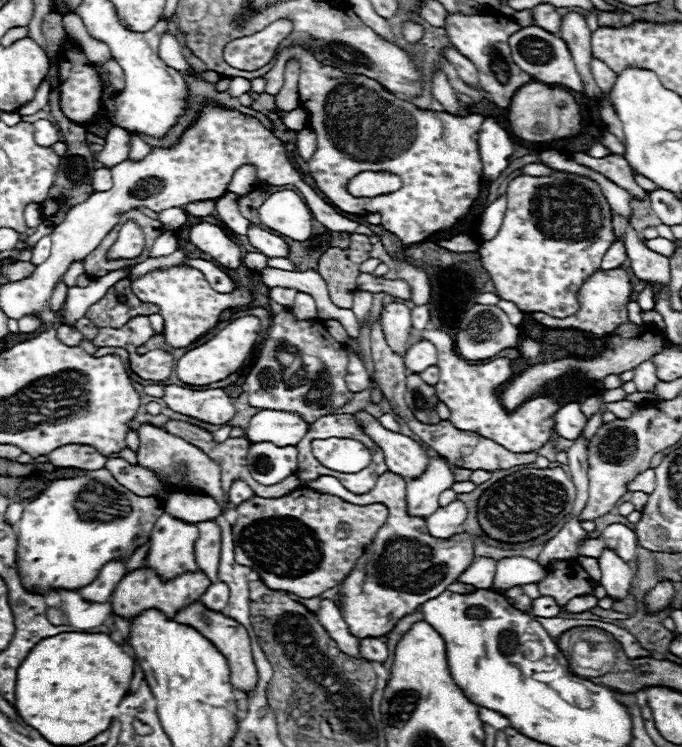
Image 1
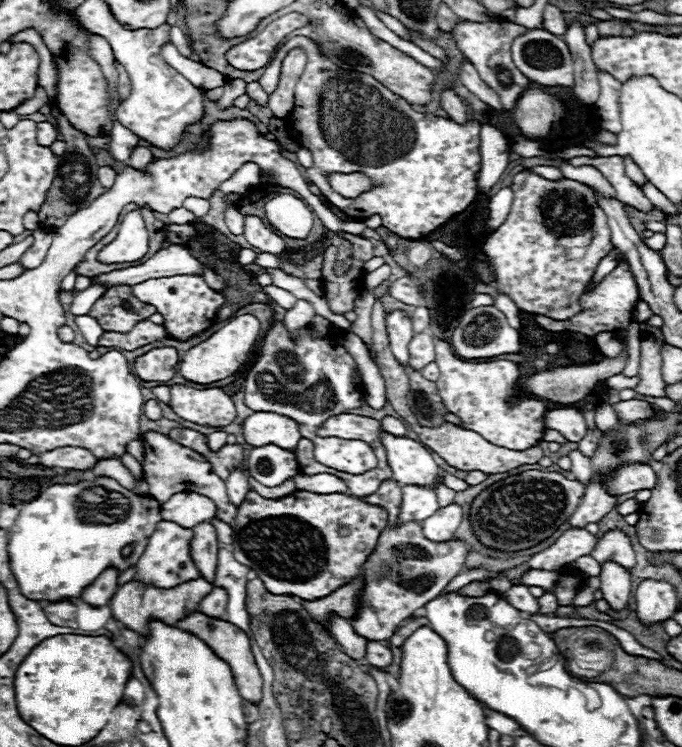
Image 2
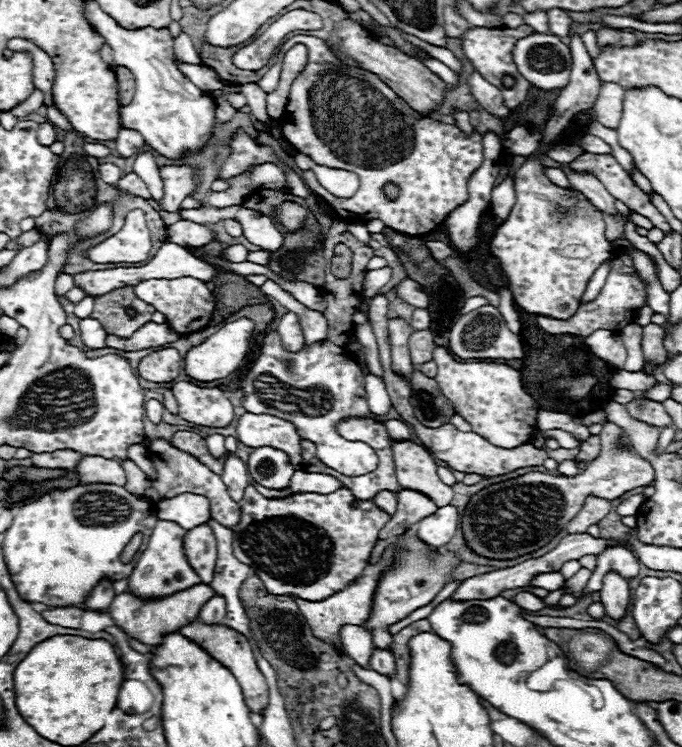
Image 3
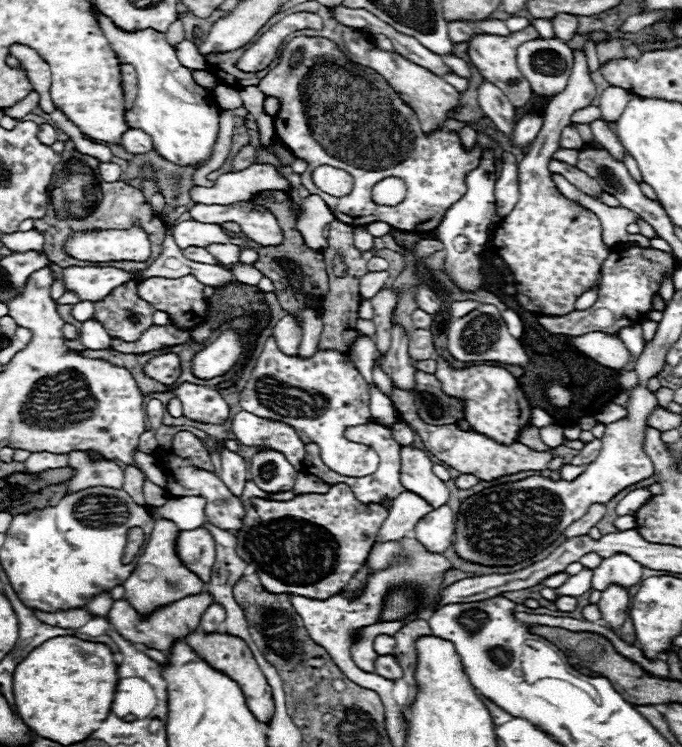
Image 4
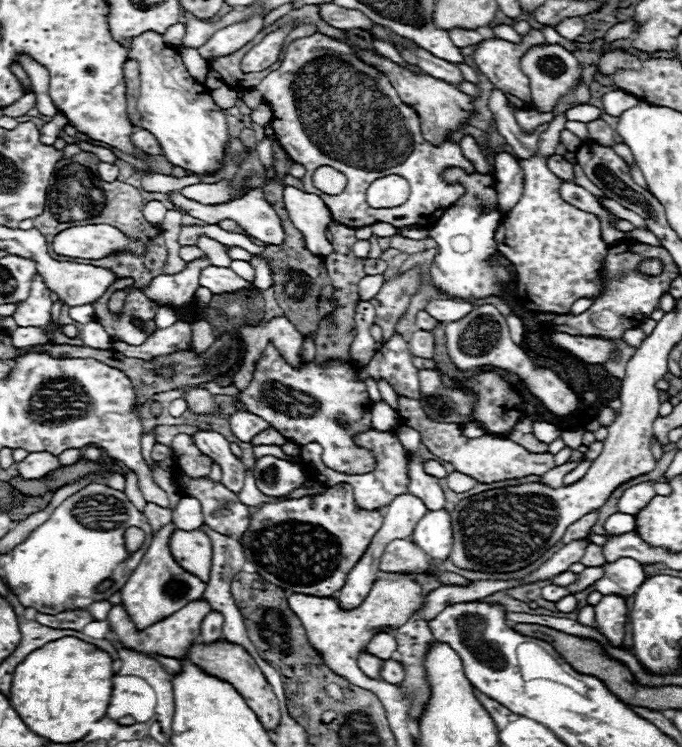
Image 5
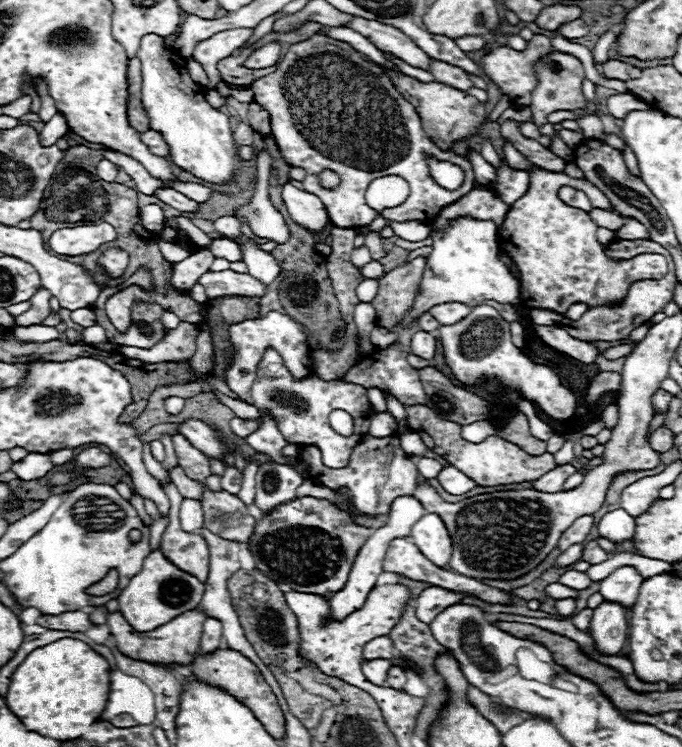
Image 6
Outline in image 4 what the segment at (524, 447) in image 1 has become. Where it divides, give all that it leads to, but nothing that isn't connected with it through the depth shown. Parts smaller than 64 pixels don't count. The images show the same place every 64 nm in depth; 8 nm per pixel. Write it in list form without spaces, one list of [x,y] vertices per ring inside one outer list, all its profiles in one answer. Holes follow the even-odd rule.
[[[442,358],[438,360],[436,378],[442,384],[442,390],[448,392],[448,396],[458,396],[466,404],[466,420],[470,422],[474,432],[480,432],[496,442],[512,444],[516,442],[516,436],[520,428],[524,428],[530,422],[532,406],[524,392],[518,386],[518,380],[504,368],[498,366],[468,366],[462,370],[450,368]]]

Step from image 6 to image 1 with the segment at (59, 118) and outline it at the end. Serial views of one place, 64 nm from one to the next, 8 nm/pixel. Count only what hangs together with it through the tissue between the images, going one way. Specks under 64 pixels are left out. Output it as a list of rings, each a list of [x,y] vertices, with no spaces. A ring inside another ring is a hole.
[[[36,120],[34,122],[34,138],[40,146],[50,148],[52,144],[56,144],[60,140],[60,130],[48,120]]]

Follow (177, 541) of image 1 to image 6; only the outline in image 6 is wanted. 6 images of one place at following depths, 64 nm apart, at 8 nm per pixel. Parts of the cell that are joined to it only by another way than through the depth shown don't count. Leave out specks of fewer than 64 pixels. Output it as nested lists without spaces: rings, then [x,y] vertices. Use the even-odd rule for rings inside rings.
[[[154,550],[144,560],[142,572],[136,574],[128,582],[124,592],[118,596],[118,610],[126,618],[126,622],[136,628],[136,632],[150,632],[162,624],[168,624],[170,620],[188,610],[196,610],[202,600],[202,594],[204,584],[198,578],[182,572],[172,562],[168,562],[160,550]]]

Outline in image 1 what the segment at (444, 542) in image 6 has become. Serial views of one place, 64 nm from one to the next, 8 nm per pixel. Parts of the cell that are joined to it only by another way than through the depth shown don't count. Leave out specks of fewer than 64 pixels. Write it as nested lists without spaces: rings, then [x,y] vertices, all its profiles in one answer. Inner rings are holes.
[[[454,500],[452,504],[438,508],[432,516],[426,518],[426,530],[430,536],[446,540],[458,532],[466,516],[468,516],[466,506],[460,500]]]

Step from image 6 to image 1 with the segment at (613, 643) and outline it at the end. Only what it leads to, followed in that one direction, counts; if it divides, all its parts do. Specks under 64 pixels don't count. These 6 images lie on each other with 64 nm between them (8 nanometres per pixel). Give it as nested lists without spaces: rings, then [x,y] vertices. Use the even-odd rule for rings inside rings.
[[[604,550],[604,554],[598,558],[602,568],[600,586],[606,590],[606,594],[612,600],[624,600],[630,590],[632,580],[632,568],[622,562],[612,550]]]

